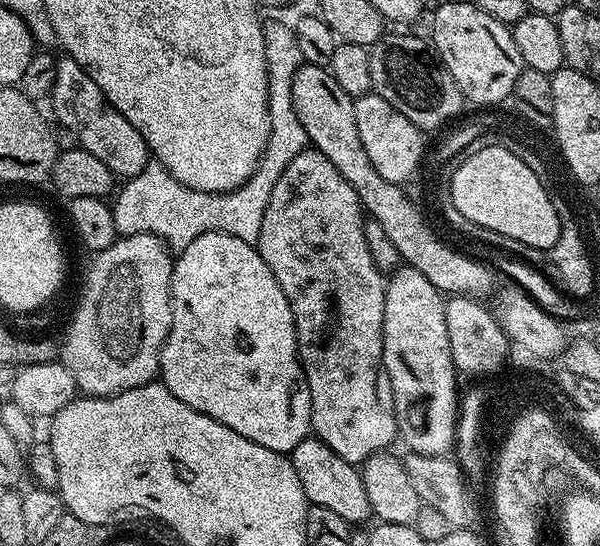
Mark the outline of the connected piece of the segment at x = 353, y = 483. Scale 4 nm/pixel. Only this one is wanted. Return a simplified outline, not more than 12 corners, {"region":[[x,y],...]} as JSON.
{"region":[[310,434],[290,459],[309,505],[372,516],[360,468]]}

